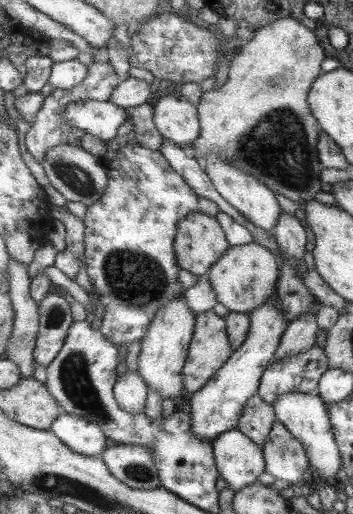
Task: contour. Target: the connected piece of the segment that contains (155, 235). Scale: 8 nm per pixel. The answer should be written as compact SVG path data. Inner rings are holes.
M130 137L129 142L120 148L115 148L117 155L114 160L106 160L106 168L108 168L109 185L106 189L105 195L102 196L100 202L96 202L89 206L87 217L84 220L85 224L85 270L95 287L96 295L100 298L104 308L103 324L101 331L106 338L110 339L118 347L129 347L136 341L142 341L148 337L148 331L152 327L152 322L156 319L157 314L169 304L185 294L184 286L180 282L180 268L177 261L177 254L175 251L175 240L179 233L179 224L189 214L199 211L199 204L201 196L196 194L196 191L187 183L187 180L168 162L168 159L162 154L161 149L152 150L150 147L140 146L134 142Z

